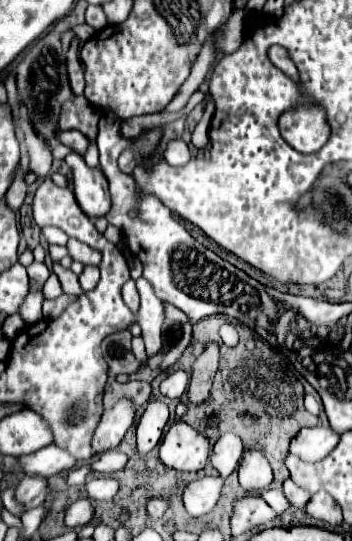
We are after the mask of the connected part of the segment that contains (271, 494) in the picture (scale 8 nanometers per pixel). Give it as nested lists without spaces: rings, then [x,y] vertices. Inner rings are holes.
[[[266,488],[266,490],[260,490],[258,496],[262,496],[278,514],[288,508],[288,500],[286,500],[286,496],[284,496],[281,488]]]

